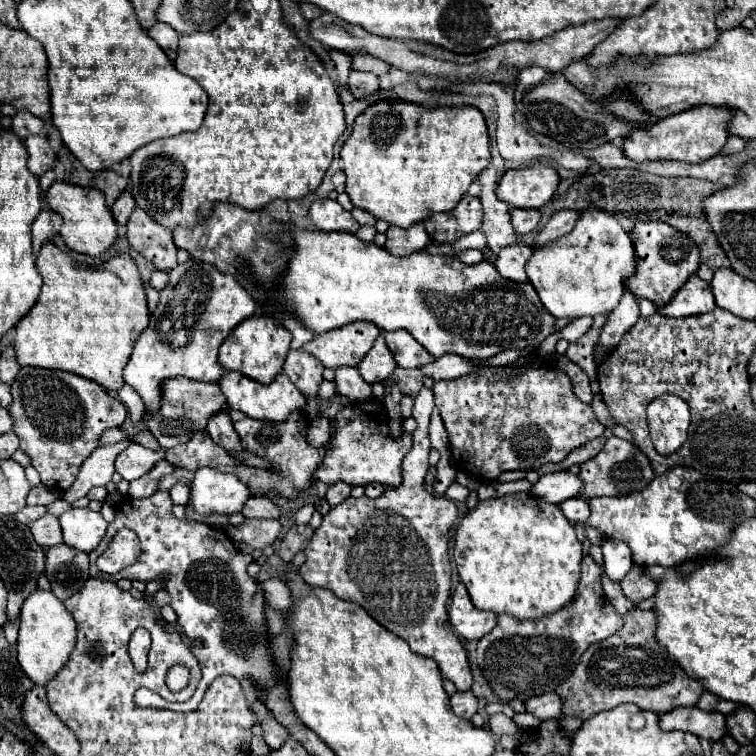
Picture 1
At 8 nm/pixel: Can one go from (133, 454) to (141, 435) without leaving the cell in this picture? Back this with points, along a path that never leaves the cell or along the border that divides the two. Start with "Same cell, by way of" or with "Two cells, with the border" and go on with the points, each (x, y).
Two cells, with the border (131, 441), (135, 441), (136, 443), (139, 443), (140, 445), (143, 445), (144, 447), (147, 447), (151, 450), (157, 450), (159, 448)

